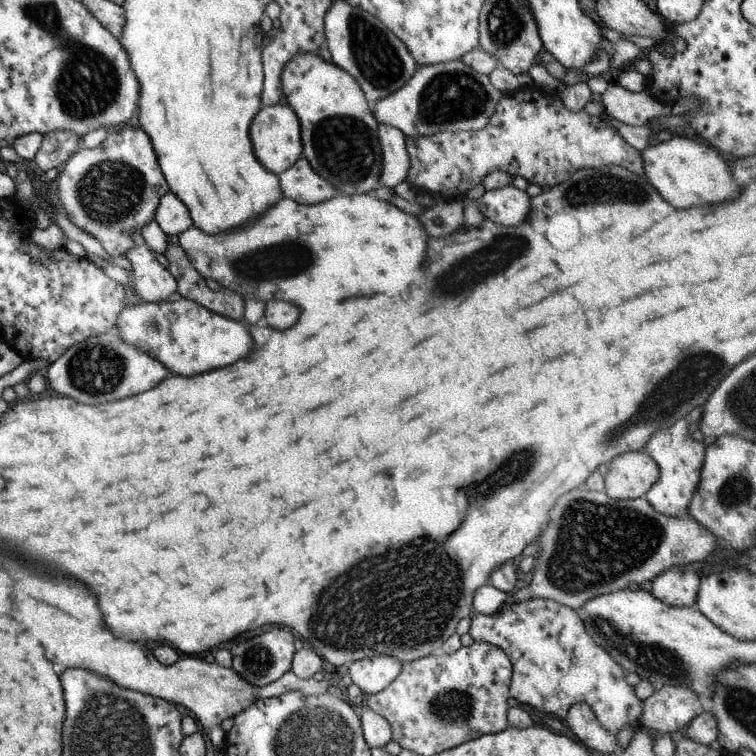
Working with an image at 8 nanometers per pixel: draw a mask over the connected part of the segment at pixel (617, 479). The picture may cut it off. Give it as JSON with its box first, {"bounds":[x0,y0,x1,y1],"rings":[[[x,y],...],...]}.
{"bounds":[603,451,659,500],"rings":[[[627,451],[606,466],[603,491],[613,500],[643,497],[659,476],[656,462],[644,451]]]}

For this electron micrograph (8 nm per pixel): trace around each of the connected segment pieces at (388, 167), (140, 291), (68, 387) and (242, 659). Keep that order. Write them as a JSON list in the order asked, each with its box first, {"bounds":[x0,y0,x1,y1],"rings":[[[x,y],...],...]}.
[{"bounds":[376,125,410,192],"rings":[[[377,125],[376,133],[380,151],[381,166],[378,176],[379,186],[385,186],[393,192],[397,184],[406,180],[410,165],[404,144],[404,136],[396,128],[387,125]]]},{"bounds":[123,245,175,302],"rings":[[[134,245],[123,255],[131,264],[131,283],[138,300],[159,302],[175,295],[175,279],[157,262],[147,245]]]},{"bounds":[46,330,167,404],"rings":[[[113,330],[71,345],[57,360],[46,366],[47,384],[59,396],[69,396],[79,404],[103,404],[145,392],[167,376],[155,359],[125,344]]]},{"bounds":[231,628,295,687],"rings":[[[269,628],[249,640],[243,640],[243,642],[237,642],[233,646],[232,653],[232,666],[231,668],[249,684],[256,687],[265,686],[274,680],[277,680],[284,672],[290,670],[292,663],[292,656],[295,652],[295,646],[293,646],[293,636],[289,634],[289,630],[285,628]]]}]

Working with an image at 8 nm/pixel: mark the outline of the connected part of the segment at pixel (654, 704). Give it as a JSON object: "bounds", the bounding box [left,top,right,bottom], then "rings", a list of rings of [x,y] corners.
{"bounds":[640,685,703,737],"rings":[[[665,685],[659,687],[659,690],[654,690],[653,693],[642,696],[641,710],[640,726],[654,731],[658,736],[667,734],[672,737],[677,736],[681,732],[681,728],[686,727],[693,717],[703,712],[696,692],[693,692],[689,687],[681,685]]]}

